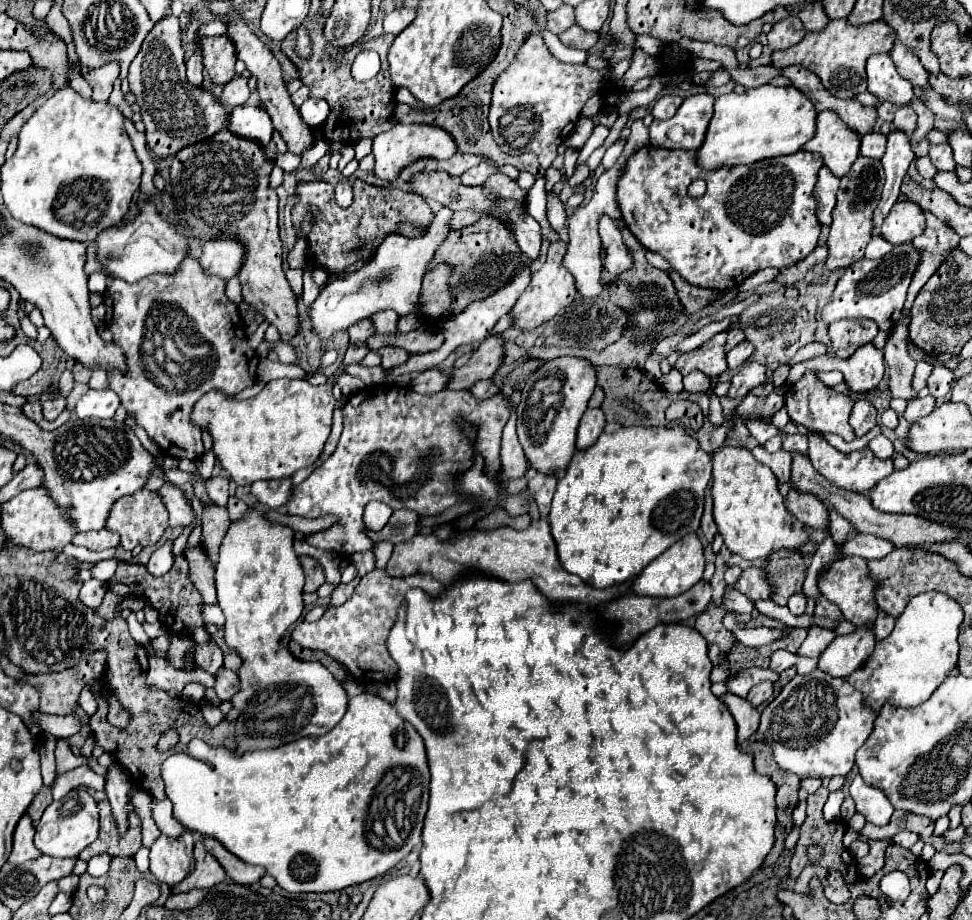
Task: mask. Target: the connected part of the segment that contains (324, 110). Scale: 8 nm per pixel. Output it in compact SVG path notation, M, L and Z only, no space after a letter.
M308 99L302 103L300 107L300 115L302 119L310 125L310 127L320 127L324 125L326 117L330 115L330 105L324 99Z

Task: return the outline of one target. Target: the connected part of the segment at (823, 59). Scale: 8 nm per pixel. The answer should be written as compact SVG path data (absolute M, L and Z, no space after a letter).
M836 19L830 21L824 29L820 31L810 31L806 37L796 43L790 49L776 51L772 55L772 65L774 67L788 67L788 65L802 65L808 67L812 73L816 73L822 81L822 85L840 99L852 99L856 93L866 91L866 61L874 53L884 53L890 51L894 45L894 29L878 19L872 23L864 25L852 25L846 19Z

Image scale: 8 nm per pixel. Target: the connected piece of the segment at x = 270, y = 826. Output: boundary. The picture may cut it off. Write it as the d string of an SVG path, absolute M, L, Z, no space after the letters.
M360 693L350 699L346 717L342 717L342 721L322 737L302 737L276 749L244 753L244 757L236 757L224 747L210 747L202 739L192 739L188 753L174 753L162 763L162 779L166 783L166 795L174 805L174 817L184 827L220 839L226 849L236 853L242 861L266 867L266 871L286 891L326 893L384 875L388 869L396 867L412 847L421 844L429 802L427 783L422 789L414 827L400 849L372 849L365 837L364 823L372 793L384 773L396 765L412 767L424 777L424 781L430 779L426 749L418 731L398 717L392 703L378 695Z

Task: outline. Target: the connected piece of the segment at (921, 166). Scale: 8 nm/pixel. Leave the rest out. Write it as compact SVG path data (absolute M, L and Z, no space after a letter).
M920 157L916 165L918 165L918 171L920 171L920 175L922 175L922 177L926 177L926 179L934 179L934 175L938 173L938 169L932 165L930 157Z

